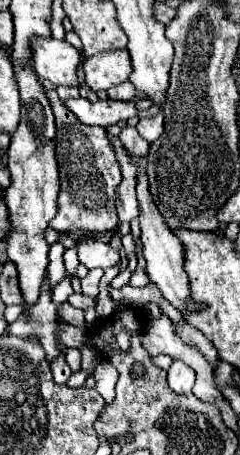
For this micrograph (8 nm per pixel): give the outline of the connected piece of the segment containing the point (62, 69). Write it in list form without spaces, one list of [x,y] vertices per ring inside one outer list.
[[[54,37],[32,39],[30,59],[38,77],[48,79],[54,85],[80,85],[76,77],[76,65],[80,53],[68,43]]]

